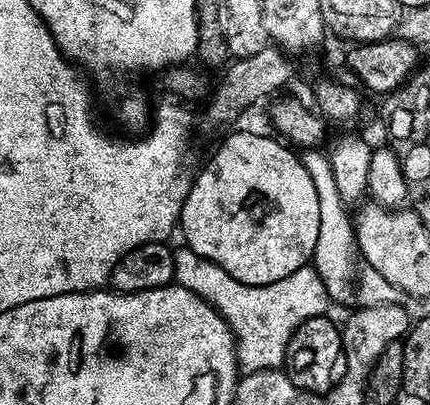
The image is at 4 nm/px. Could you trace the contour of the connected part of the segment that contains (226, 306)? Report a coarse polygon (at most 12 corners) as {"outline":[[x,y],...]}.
{"outline":[[178,246],[176,286],[229,322],[242,372],[280,368],[330,310],[311,265],[256,287]]}

